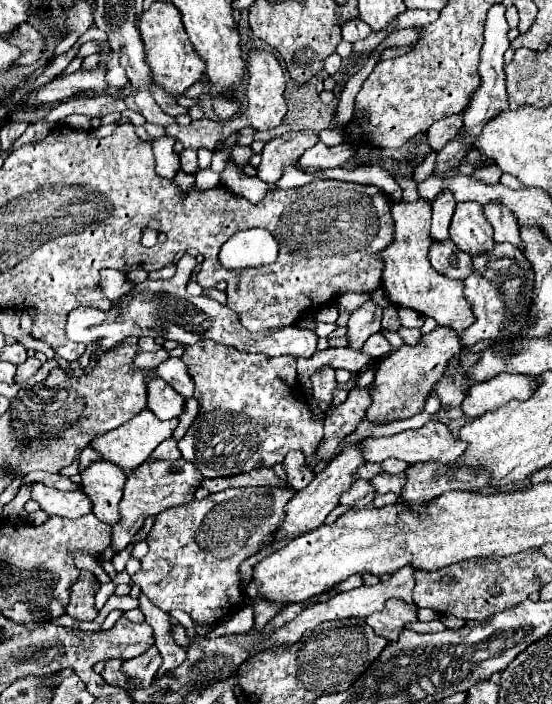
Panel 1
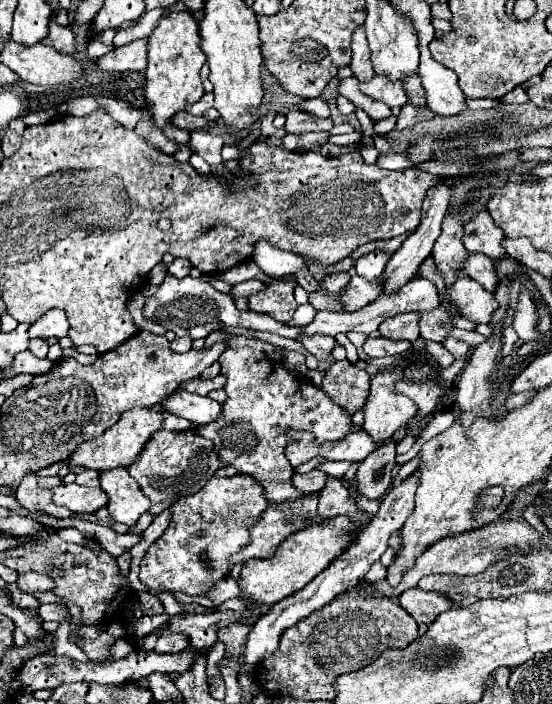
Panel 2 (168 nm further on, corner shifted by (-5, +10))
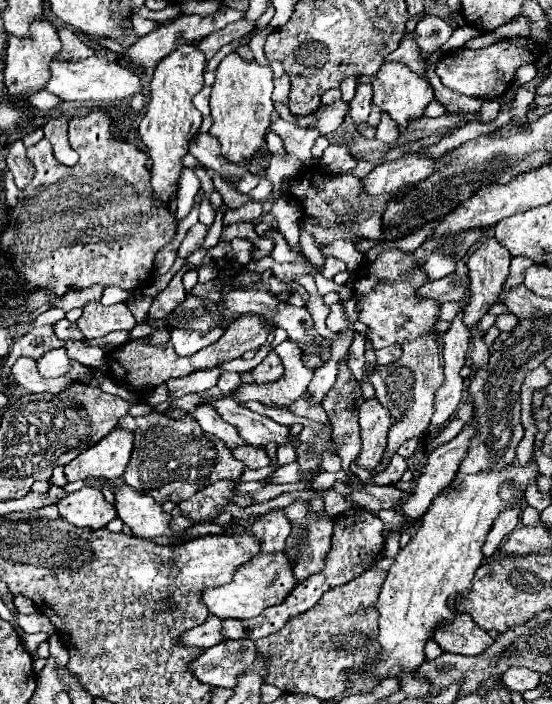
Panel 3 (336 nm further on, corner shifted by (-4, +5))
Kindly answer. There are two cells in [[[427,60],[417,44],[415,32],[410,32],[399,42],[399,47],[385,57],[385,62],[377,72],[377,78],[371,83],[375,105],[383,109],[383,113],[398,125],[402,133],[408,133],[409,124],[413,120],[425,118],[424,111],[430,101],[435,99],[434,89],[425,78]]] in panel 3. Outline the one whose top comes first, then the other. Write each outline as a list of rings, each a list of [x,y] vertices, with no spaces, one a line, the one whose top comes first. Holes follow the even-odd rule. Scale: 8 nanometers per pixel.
[[[410,32],[404,36],[403,40],[399,42],[399,47],[385,57],[385,62],[403,63],[418,76],[425,76],[426,73],[427,60],[417,44],[415,32]]]
[[[384,62],[377,72],[377,78],[371,83],[375,105],[383,109],[383,113],[398,125],[402,133],[408,133],[409,124],[413,120],[425,118],[424,111],[430,101],[435,99],[434,89],[425,76],[418,76],[403,63]]]

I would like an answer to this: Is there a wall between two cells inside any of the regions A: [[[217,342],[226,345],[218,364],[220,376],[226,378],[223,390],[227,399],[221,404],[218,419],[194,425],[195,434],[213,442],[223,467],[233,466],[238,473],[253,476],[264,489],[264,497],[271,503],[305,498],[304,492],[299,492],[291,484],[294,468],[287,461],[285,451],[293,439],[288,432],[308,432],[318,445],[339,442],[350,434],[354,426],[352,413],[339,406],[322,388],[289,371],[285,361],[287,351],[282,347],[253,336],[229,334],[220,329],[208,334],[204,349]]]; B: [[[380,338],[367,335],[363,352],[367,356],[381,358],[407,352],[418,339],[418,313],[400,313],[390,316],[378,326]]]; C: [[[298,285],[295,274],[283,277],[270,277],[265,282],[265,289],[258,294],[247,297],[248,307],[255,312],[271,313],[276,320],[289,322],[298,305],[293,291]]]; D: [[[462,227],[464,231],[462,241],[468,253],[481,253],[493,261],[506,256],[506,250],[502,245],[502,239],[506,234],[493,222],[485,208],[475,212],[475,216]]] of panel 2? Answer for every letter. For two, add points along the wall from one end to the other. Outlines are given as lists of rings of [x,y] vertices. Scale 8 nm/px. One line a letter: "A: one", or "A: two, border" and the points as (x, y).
A: one
B: two, border (381, 337), (405, 340), (411, 344)
C: one
D: one

